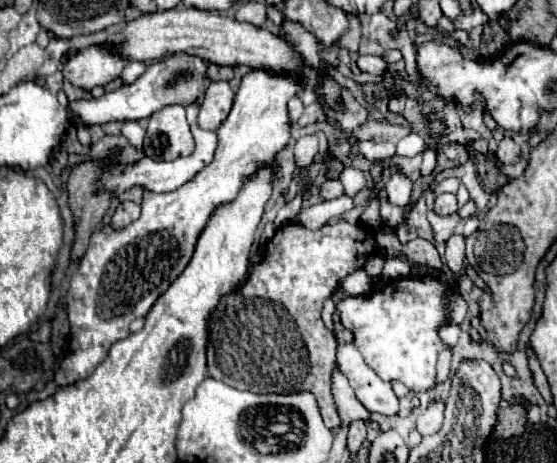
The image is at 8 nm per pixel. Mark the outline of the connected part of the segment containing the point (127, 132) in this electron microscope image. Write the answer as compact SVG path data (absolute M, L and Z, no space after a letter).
M126 121L122 125L122 131L120 131L136 149L142 149L142 139L144 139L144 129L136 123L136 121Z

